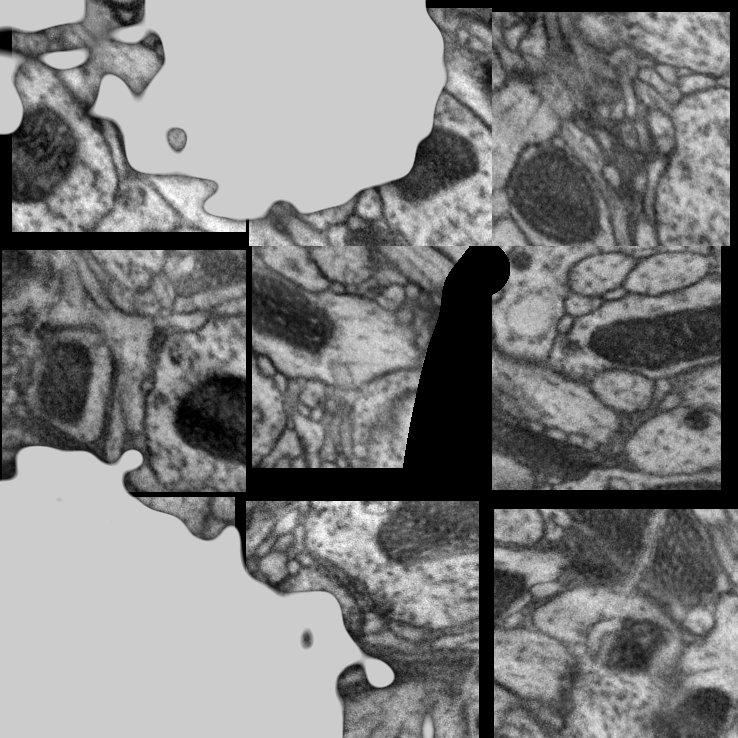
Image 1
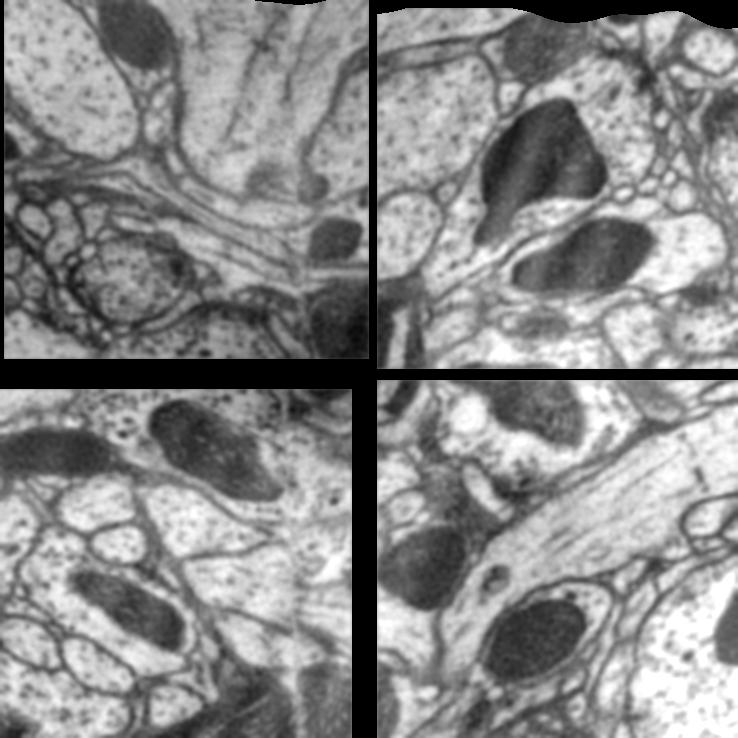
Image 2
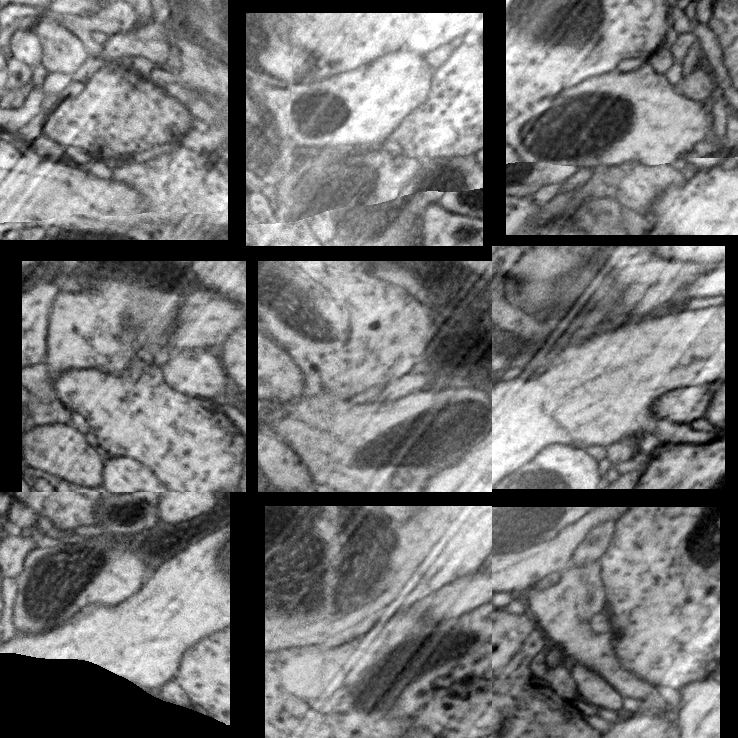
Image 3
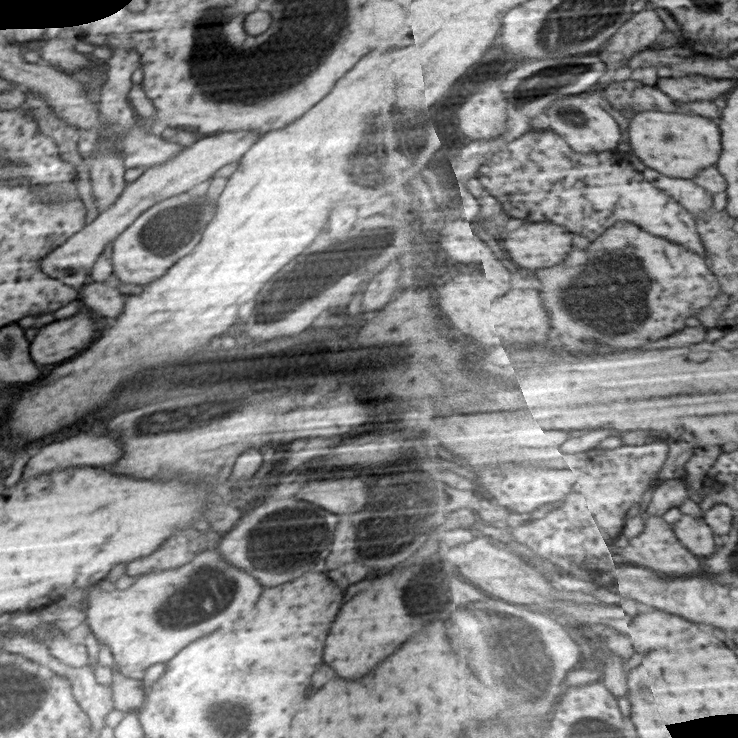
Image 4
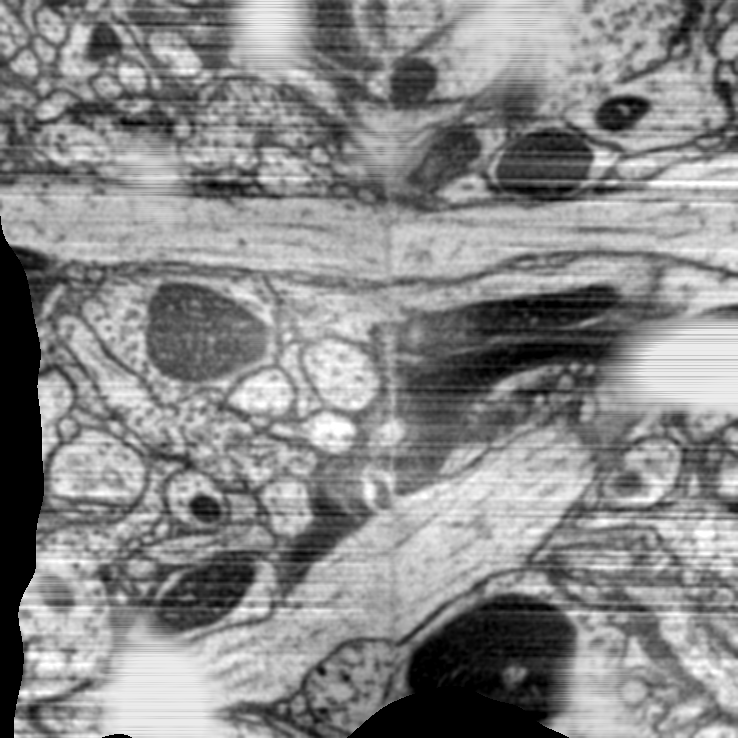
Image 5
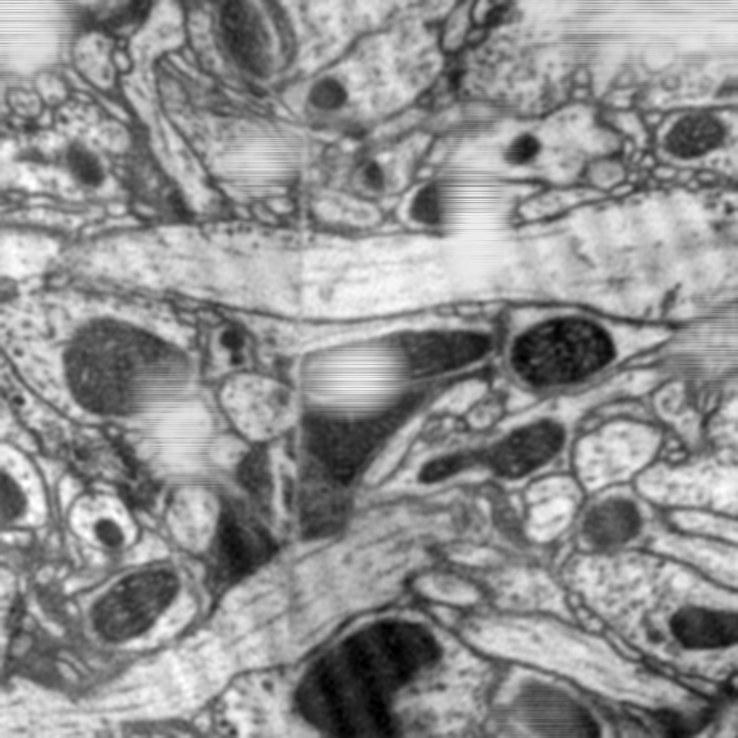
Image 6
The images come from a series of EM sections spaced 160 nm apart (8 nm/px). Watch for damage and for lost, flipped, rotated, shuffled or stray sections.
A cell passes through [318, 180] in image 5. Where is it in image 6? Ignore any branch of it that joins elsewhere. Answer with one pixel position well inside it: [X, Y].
[163, 30]

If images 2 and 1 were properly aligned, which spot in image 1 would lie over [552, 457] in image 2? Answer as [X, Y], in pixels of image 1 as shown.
[40, 107]

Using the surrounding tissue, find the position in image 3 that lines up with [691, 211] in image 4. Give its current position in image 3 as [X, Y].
[51, 380]

